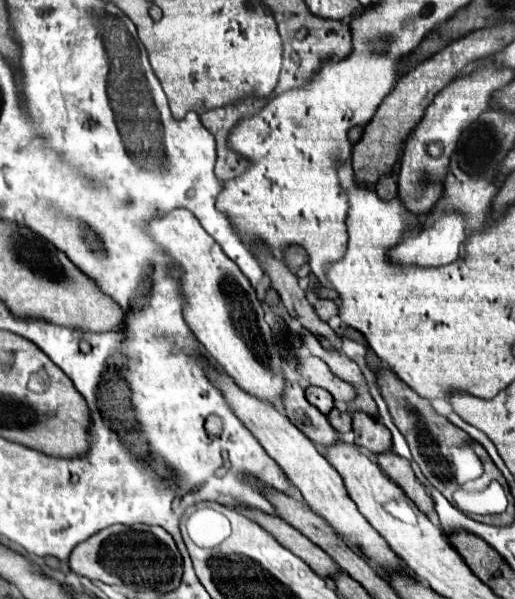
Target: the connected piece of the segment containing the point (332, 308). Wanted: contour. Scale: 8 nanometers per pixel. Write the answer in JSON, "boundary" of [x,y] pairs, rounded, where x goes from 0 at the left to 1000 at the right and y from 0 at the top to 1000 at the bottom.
{"boundary":[[[629,499],[629,503],[614,503],[610,506],[610,519],[614,519],[614,526],[629,536],[629,539],[637,539],[649,526],[656,526],[656,509],[645,503],[645,499]]]}

